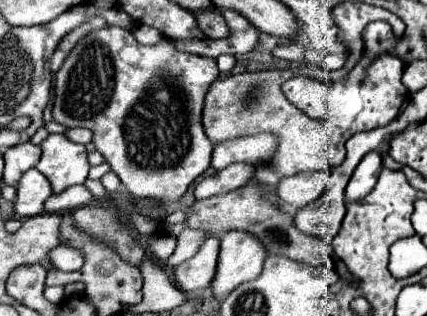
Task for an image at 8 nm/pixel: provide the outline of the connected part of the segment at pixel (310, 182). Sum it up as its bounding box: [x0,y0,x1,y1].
[277,172,329,208]

